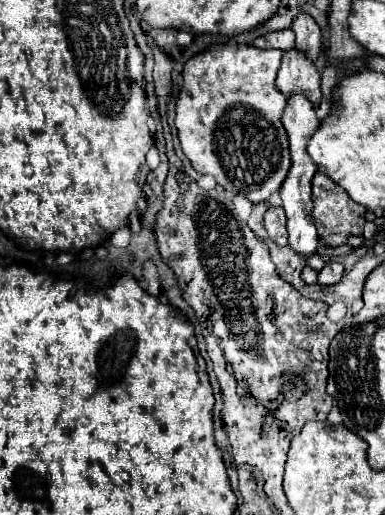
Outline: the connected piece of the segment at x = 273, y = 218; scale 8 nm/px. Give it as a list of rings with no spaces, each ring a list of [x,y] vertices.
[[[269,207],[265,213],[265,229],[269,239],[273,239],[277,245],[287,245],[287,229],[285,229],[285,211],[283,207]]]

